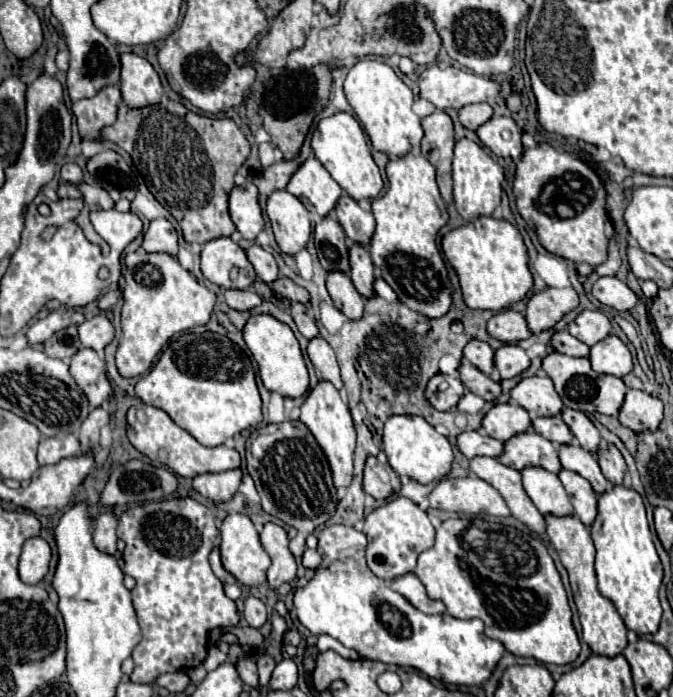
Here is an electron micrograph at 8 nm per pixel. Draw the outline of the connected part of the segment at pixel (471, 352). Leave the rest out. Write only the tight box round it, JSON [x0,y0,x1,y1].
[464,340,494,374]

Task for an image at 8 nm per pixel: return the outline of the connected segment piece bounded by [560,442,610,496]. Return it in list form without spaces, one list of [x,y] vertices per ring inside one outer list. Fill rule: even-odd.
[[[572,442],[572,446],[560,446],[560,462],[566,470],[584,476],[598,496],[610,488],[608,480],[600,472],[596,456],[588,454],[582,446],[576,446],[576,442]]]

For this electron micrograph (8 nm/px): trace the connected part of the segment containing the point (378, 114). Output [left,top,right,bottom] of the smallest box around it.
[344,58,424,158]

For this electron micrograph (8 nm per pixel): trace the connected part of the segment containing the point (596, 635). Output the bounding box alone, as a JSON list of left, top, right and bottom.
[546,518,628,656]

